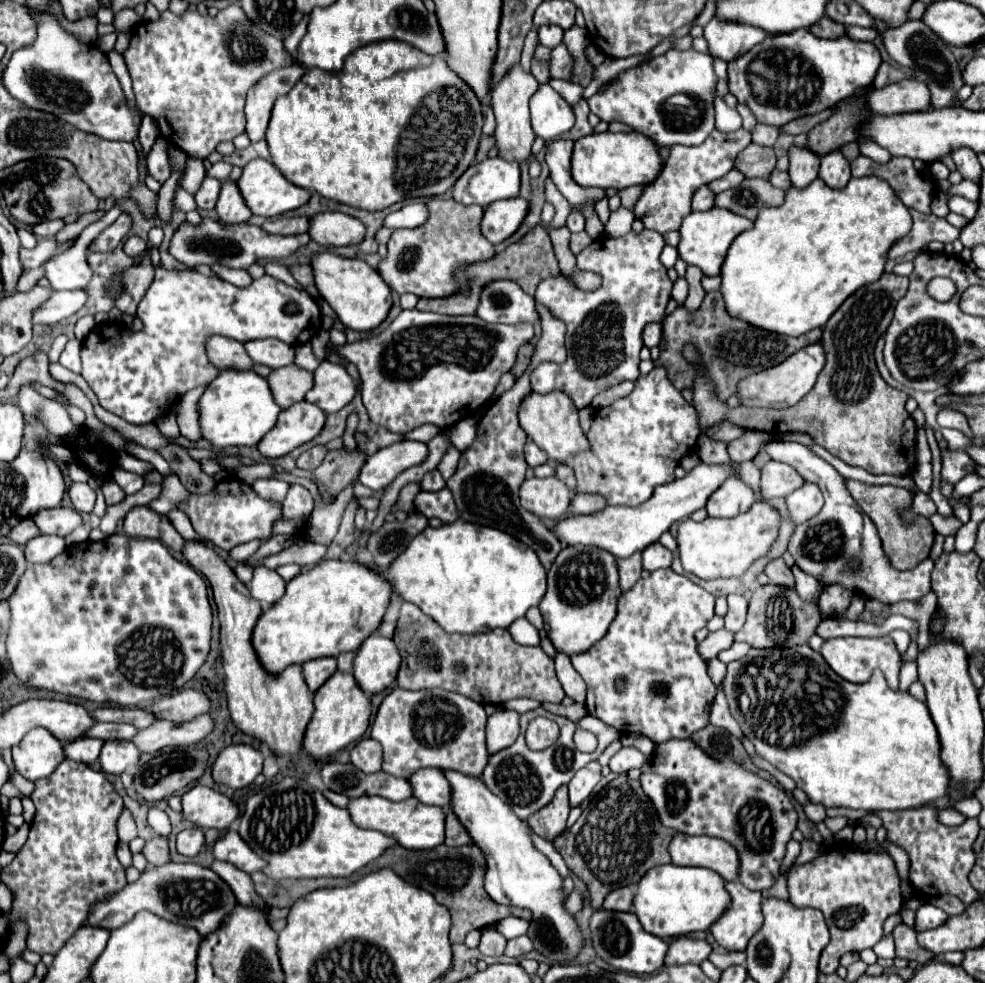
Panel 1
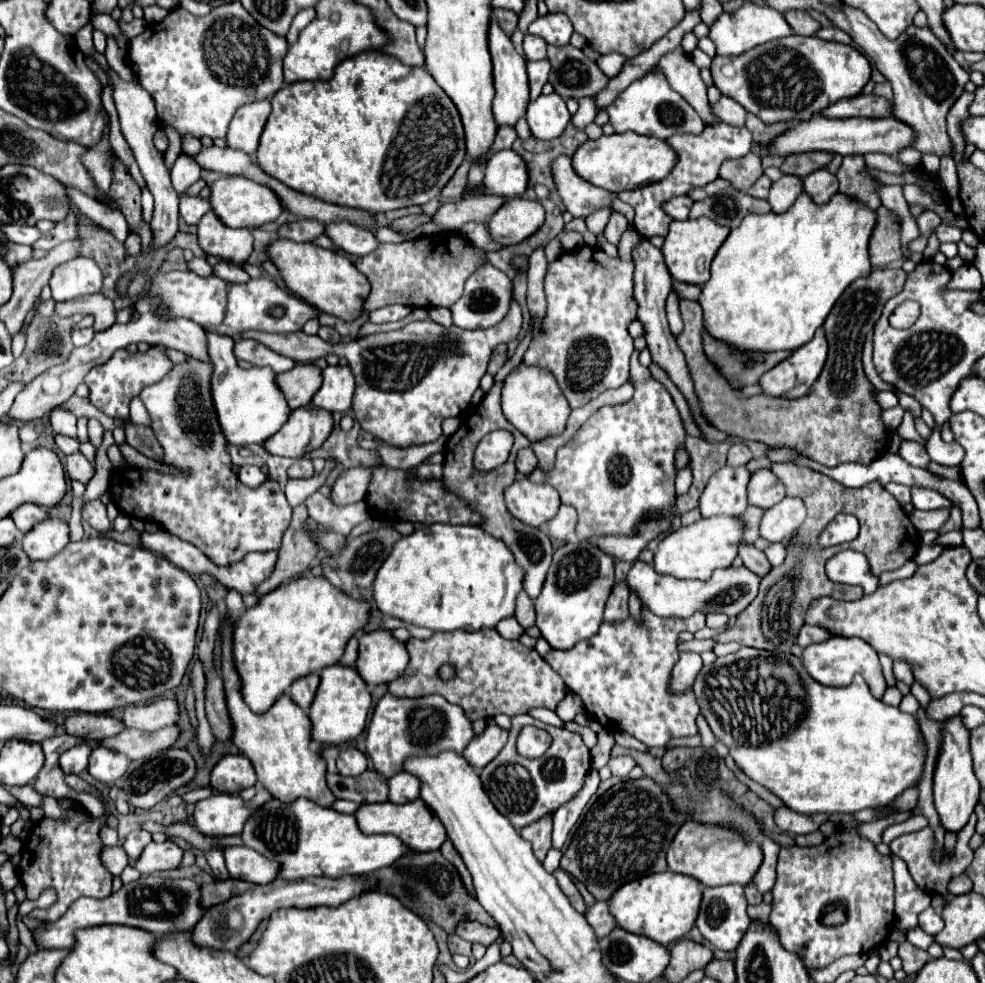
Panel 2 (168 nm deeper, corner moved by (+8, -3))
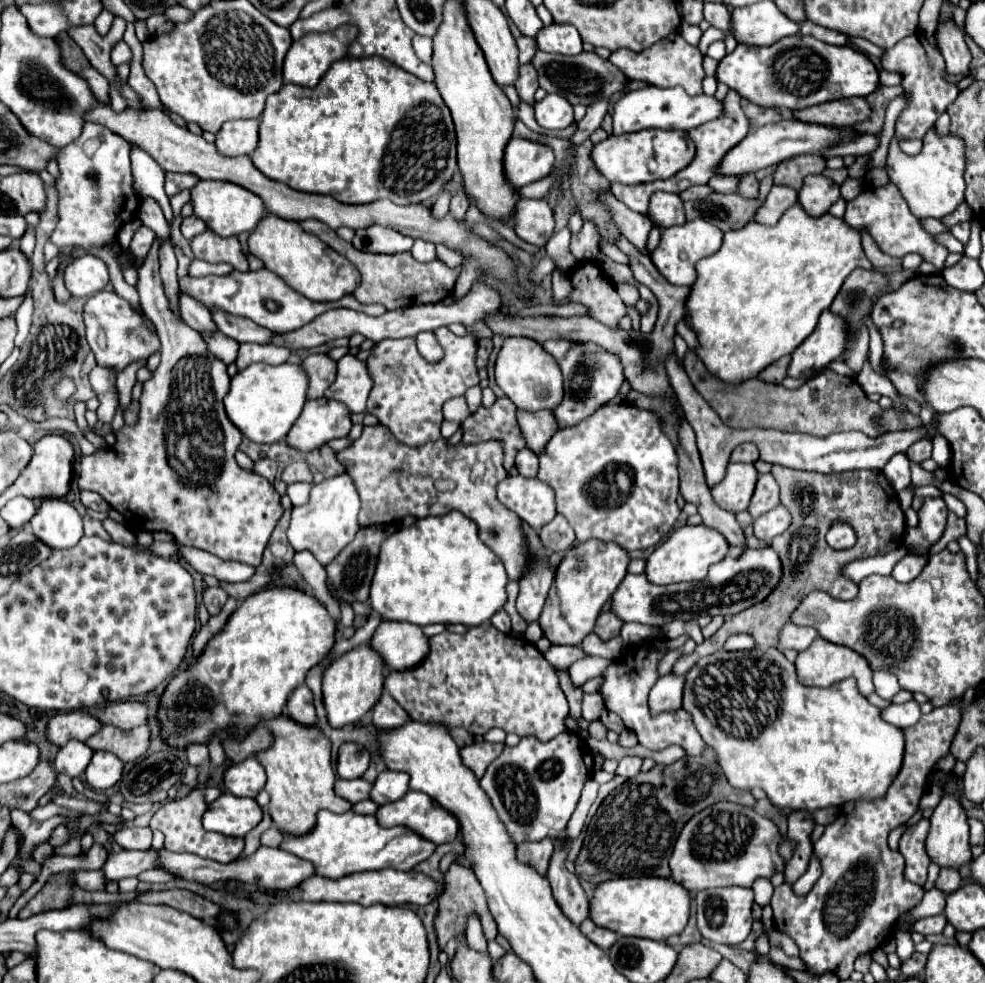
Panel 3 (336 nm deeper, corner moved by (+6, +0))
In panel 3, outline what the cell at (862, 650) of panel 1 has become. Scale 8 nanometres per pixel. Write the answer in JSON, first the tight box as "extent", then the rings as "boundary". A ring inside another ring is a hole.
{"extent":[796,638,874,696],"boundary":[[[816,638],[806,650],[802,650],[796,658],[796,672],[798,672],[798,680],[806,686],[822,686],[828,688],[830,684],[836,684],[838,680],[844,678],[856,678],[858,680],[858,690],[864,696],[870,696],[874,692],[874,682],[872,682],[872,668],[870,664],[866,664],[866,660],[862,660],[862,656],[858,656],[858,652],[846,648],[846,646],[838,646],[834,642]]]}

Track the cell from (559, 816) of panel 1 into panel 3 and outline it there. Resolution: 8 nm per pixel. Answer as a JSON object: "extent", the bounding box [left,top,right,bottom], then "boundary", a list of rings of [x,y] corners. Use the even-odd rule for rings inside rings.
{"extent":[518,838,554,876],"boundary":[[[550,838],[540,840],[540,842],[522,842],[518,844],[518,858],[522,862],[532,864],[538,870],[538,874],[544,876],[548,870],[552,850],[554,850],[554,840]]]}

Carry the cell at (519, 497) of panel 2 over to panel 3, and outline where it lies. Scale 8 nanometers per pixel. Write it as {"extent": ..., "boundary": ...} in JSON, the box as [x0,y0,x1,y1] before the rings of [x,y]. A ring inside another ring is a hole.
{"extent":[498,474,556,532],"boundary":[[[508,474],[506,480],[498,484],[498,500],[512,512],[516,512],[524,522],[528,522],[536,532],[556,516],[554,490],[538,478],[524,478],[522,474]]]}

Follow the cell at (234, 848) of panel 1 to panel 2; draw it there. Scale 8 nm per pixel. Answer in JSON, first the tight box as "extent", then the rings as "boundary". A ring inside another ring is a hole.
{"extent":[226,847,280,885],"boundary":[[[226,847],[226,867],[232,879],[242,879],[256,885],[274,881],[280,873],[280,863],[270,861],[250,847]]]}

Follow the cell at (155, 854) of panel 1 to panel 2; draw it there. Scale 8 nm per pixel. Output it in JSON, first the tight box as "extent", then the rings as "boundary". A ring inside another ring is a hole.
{"extent":[124,831,152,861],"boundary":[[[132,831],[126,841],[124,841],[124,851],[126,855],[130,855],[130,861],[136,859],[136,855],[140,855],[140,851],[152,841],[152,835],[148,831]]]}

